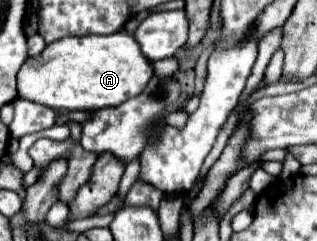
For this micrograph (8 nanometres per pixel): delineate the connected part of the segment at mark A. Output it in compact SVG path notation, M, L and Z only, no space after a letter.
M123 29L113 35L65 37L51 43L39 57L29 57L21 65L17 89L19 97L47 105L55 111L99 111L137 97L151 77L151 61L141 53L135 37Z

